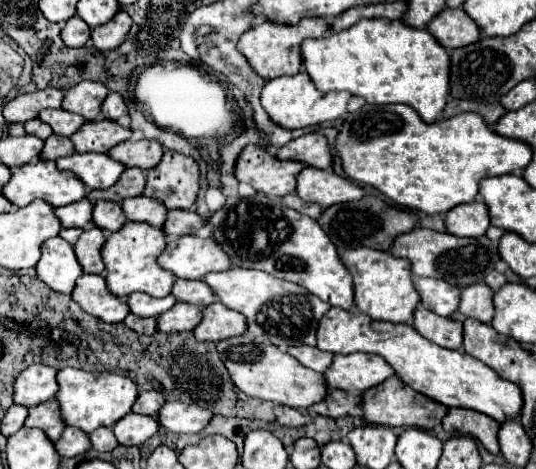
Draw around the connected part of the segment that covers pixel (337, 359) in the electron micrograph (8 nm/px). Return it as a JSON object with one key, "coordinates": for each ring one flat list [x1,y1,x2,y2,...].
{"coordinates":[[335,354,331,368,323,372,327,388,341,388,345,392,365,392,367,388,381,384,381,380,389,376,393,376,393,368,381,356,375,354,347,354,347,356]]}

